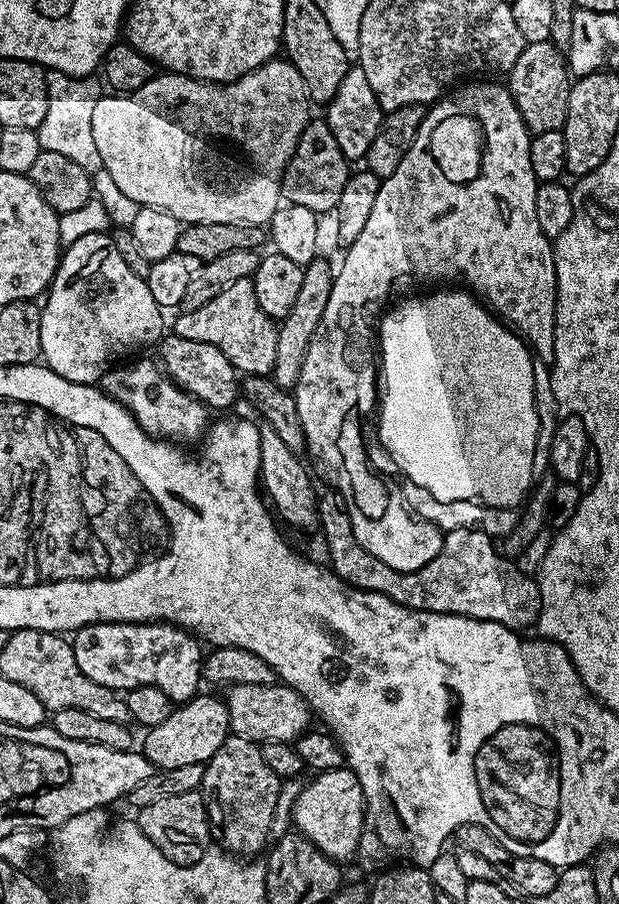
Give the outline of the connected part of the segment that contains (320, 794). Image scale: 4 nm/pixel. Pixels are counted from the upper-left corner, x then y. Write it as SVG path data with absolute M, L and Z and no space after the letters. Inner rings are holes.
M345 766L329 772L318 772L309 784L300 789L292 807L291 823L301 836L310 838L322 854L337 862L355 857L360 850L360 839L364 833L364 795L358 778L352 769Z

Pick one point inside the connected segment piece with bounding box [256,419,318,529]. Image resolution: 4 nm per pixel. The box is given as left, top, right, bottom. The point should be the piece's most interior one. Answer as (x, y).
(284, 479)

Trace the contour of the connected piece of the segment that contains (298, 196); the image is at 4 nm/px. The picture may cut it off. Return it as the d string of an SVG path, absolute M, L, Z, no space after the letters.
M312 118L302 130L298 146L294 146L294 154L286 166L280 183L280 194L289 204L306 206L306 210L317 214L331 213L342 194L342 186L346 186L349 175L350 161L342 154L342 150L338 150L338 142L330 130L327 119Z

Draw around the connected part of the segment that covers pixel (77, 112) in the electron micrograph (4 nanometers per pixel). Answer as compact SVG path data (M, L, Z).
M45 71L48 84L46 118L37 129L41 151L65 155L70 162L77 163L82 170L93 176L102 170L102 156L95 145L93 132L94 106L104 94L95 75L68 76L61 71Z

